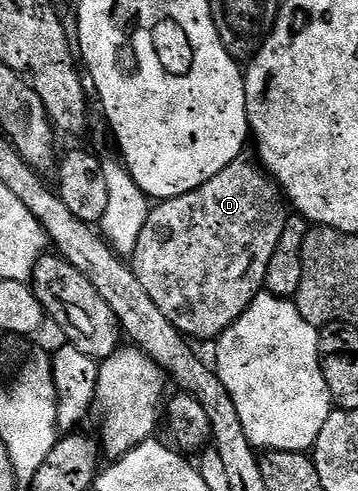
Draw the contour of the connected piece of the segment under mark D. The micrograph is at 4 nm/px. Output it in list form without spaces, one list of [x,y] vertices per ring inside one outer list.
[[[239,157],[232,165],[220,169],[200,189],[151,206],[132,256],[136,277],[140,277],[152,301],[160,305],[164,317],[176,329],[194,341],[217,340],[250,308],[257,295],[263,294],[268,265],[286,228],[288,200],[282,188],[270,178],[261,162],[246,158]]]

